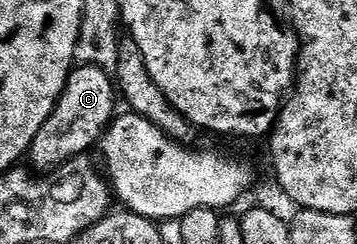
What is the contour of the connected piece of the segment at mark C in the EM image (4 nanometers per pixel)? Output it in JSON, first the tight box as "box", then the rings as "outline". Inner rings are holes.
{"box":[30,66,117,173],"outline":[[[76,66],[67,78],[67,84],[53,113],[45,121],[45,125],[41,125],[37,137],[31,142],[30,166],[36,172],[46,173],[65,165],[70,159],[86,156],[87,150],[91,146],[92,150],[102,140],[116,118],[115,99],[117,103],[117,87],[108,72],[100,67]]]}

